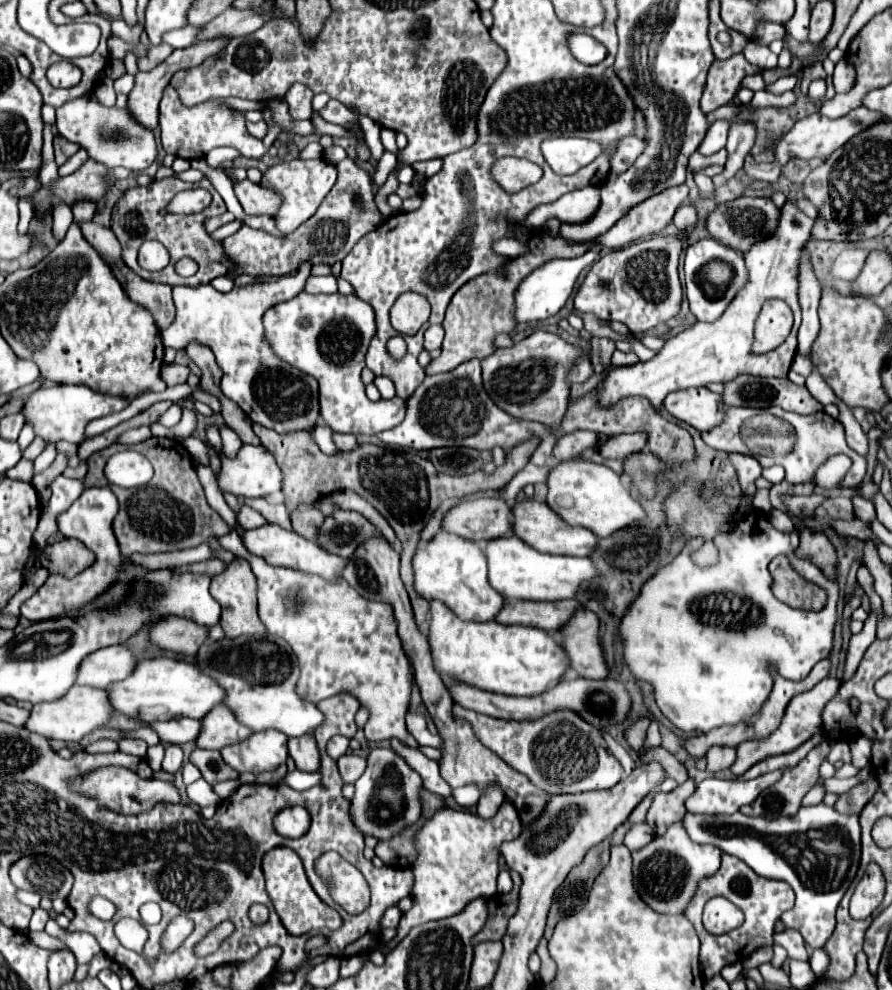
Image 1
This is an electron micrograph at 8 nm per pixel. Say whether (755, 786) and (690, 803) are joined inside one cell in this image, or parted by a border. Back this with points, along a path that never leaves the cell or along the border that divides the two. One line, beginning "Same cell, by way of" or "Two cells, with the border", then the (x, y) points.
Same cell, by way of (718, 805)

